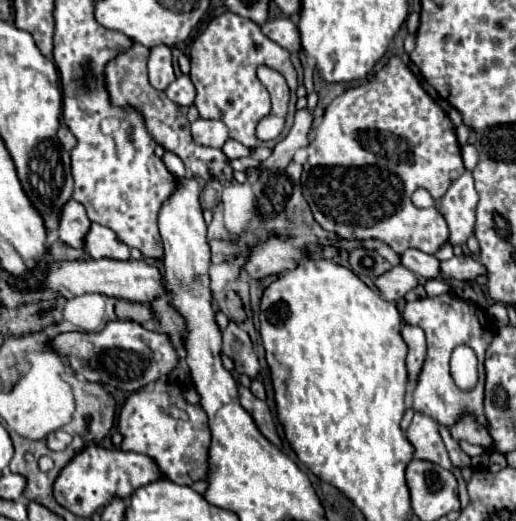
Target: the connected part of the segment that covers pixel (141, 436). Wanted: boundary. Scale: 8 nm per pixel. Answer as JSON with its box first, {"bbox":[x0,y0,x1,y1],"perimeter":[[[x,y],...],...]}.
{"bbox":[118,380,212,486],"perimeter":[[[158,380],[144,390],[130,394],[120,410],[118,428],[124,436],[122,450],[150,456],[168,480],[192,486],[194,482],[208,478],[208,448],[212,438],[208,416],[200,404],[186,402],[184,388],[176,380]]]}

